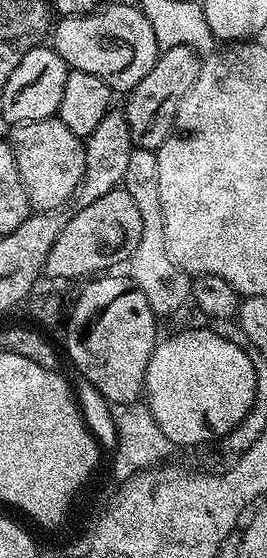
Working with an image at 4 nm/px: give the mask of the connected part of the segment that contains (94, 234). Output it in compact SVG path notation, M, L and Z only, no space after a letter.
M123 187L112 189L103 199L95 199L91 207L83 207L70 216L47 255L44 276L73 281L76 277L89 279L116 270L113 269L116 265L124 266L130 260L142 233L143 220L138 204Z

